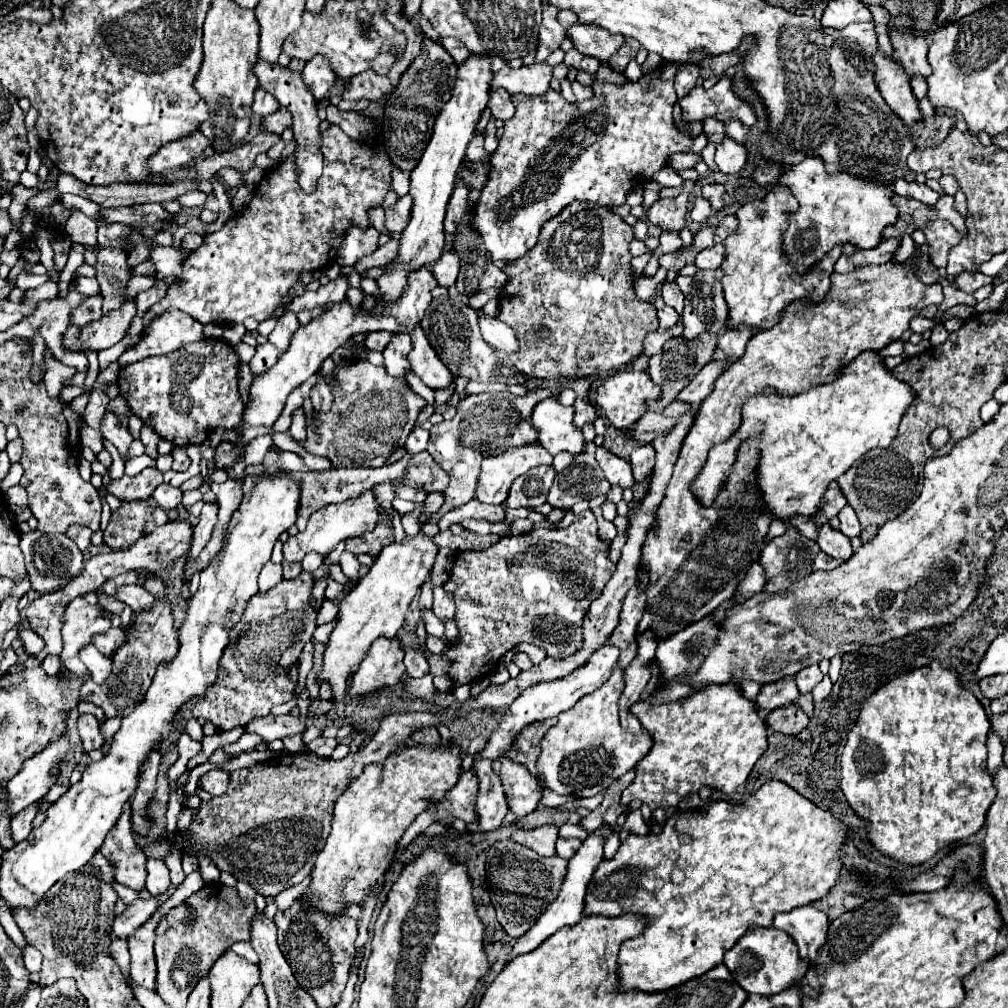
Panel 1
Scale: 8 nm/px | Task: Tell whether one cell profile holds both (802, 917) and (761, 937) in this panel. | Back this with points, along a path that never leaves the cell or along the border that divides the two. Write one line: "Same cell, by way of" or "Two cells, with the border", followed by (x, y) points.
Two cells, with the border (773, 925), (775, 928), (789, 934), (793, 938), (794, 943), (797, 944), (801, 958), (806, 958), (811, 962)

